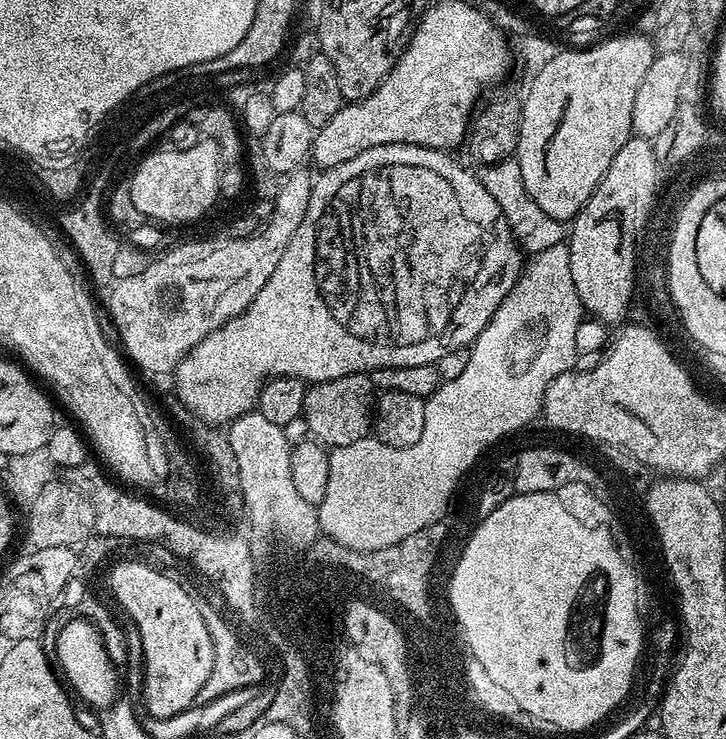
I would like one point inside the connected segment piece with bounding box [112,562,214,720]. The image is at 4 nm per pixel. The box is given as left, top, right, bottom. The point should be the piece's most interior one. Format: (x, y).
(178, 652)

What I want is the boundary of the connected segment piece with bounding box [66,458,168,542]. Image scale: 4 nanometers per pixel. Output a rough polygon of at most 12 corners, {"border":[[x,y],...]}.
{"border":[[89,458],[66,480],[94,506],[99,535],[168,532],[165,509],[131,496]]}

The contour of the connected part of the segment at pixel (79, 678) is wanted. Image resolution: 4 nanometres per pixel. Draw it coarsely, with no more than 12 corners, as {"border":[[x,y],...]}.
{"border":[[67,619],[57,665],[86,703],[119,699],[119,669],[93,621]]}

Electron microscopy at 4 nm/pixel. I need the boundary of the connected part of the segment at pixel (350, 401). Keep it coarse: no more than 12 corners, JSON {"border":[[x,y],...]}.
{"border":[[371,375],[311,385],[308,431],[329,449],[374,424]]}

